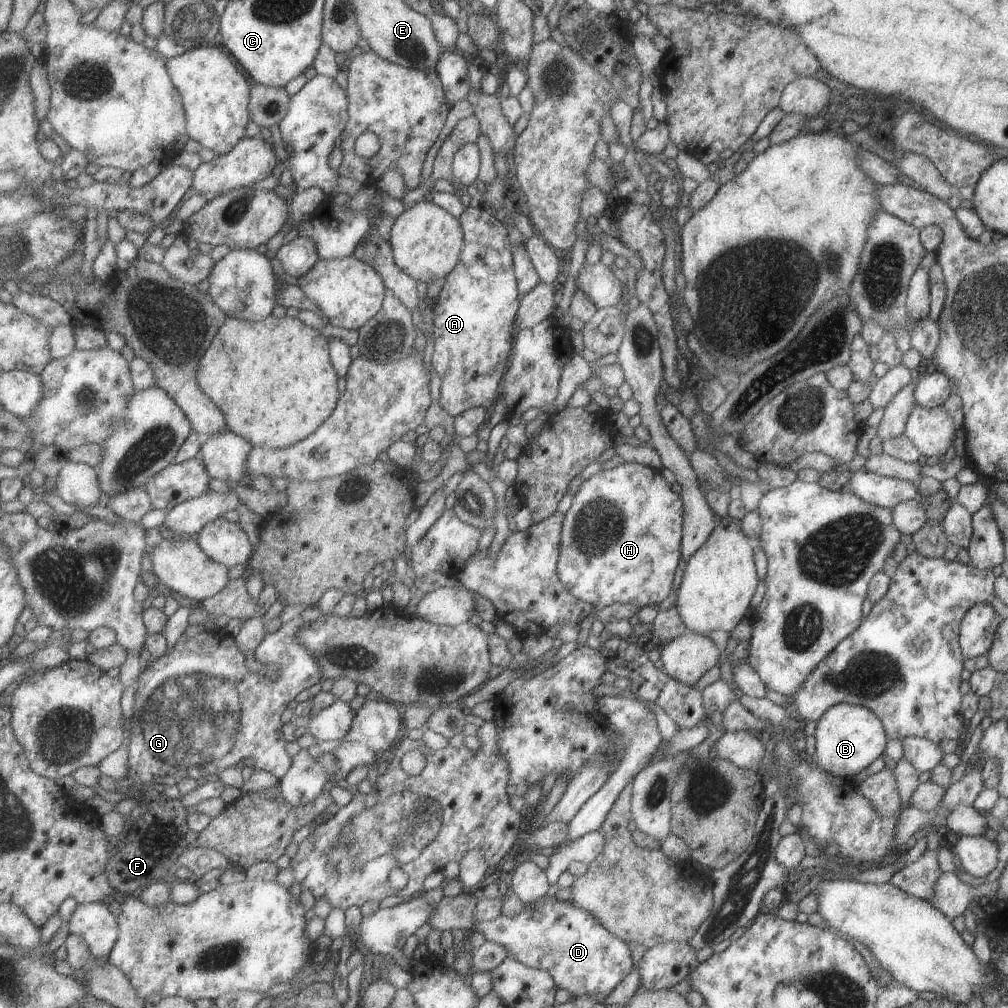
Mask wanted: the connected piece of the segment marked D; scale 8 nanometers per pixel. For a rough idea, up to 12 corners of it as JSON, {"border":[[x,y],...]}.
{"border":[[555,896],[478,921],[487,941],[579,998],[636,966],[629,944]]}

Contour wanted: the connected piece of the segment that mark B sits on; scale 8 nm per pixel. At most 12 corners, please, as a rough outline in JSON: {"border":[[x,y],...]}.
{"border":[[861,705],[816,720],[811,759],[844,780],[884,756],[881,721]]}

